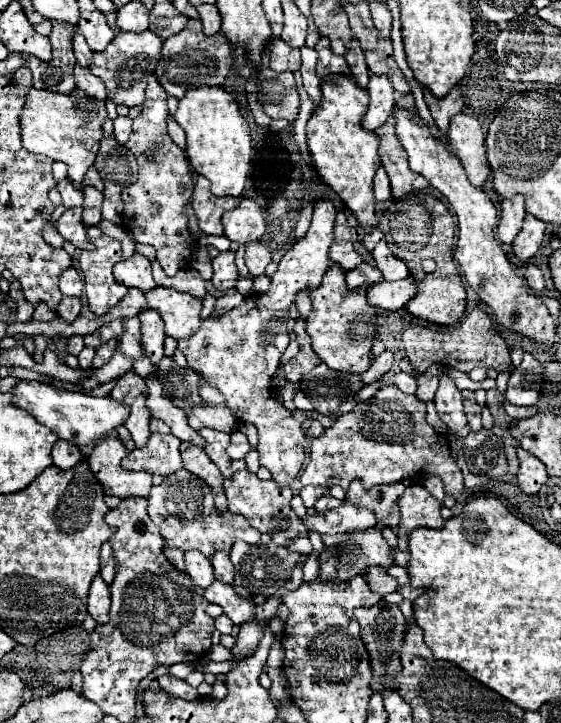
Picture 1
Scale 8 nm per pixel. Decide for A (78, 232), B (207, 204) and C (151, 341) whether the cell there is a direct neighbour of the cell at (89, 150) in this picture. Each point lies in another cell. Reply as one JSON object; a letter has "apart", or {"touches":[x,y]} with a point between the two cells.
{"A":"apart","B":"apart","C":"apart"}

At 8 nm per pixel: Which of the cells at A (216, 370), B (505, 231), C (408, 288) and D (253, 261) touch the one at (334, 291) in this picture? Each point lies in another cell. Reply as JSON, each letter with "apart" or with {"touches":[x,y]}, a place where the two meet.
{"A":{"touches":[322,279]},"B":"apart","C":{"touches":[370,302]},"D":"apart"}

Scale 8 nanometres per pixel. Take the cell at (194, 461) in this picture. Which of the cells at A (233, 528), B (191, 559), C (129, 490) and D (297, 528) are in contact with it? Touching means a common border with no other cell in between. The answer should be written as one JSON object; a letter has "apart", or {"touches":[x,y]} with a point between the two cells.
{"A":{"touches":[208,486]},"B":"apart","C":"apart","D":{"touches":[225,494]}}

